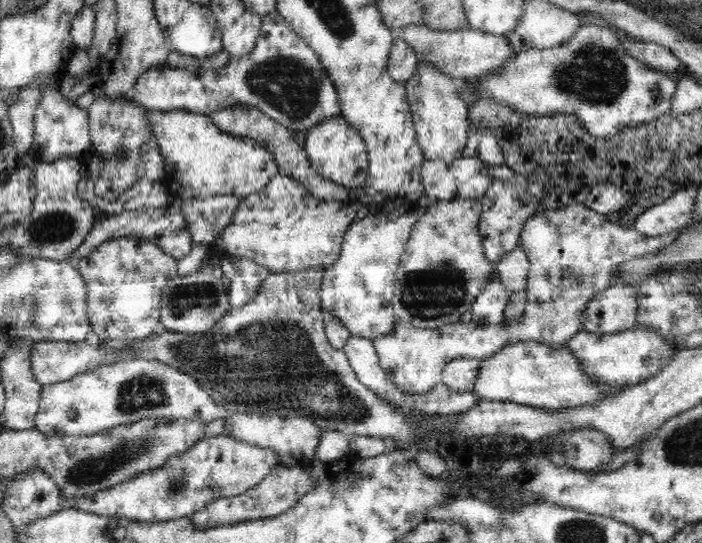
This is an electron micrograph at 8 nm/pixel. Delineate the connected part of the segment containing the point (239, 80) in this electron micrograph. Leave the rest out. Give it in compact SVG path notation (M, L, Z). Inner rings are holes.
M276 10L263 16L256 46L250 54L230 55L226 66L216 71L212 71L211 68L196 70L170 68L167 64L150 68L148 72L142 72L129 97L150 111L186 109L188 112L202 115L210 115L229 106L252 105L292 132L310 129L323 120L331 119L336 114L340 115L340 99L336 85L330 79L328 71L322 67L318 53L304 39L296 35L292 25L286 23L286 19Z

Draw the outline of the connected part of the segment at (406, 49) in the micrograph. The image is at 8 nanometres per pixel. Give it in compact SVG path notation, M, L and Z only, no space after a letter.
M393 34L390 60L388 60L388 73L392 79L404 85L414 74L418 66L418 57L413 48L408 46L397 34Z

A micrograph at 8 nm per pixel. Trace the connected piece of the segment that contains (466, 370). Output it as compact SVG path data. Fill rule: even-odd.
M458 357L448 361L443 370L442 383L456 392L470 392L480 365L481 360L470 357Z

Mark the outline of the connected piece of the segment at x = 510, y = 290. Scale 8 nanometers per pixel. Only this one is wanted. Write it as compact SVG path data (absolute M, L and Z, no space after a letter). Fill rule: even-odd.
M517 247L508 252L494 266L499 280L509 295L527 289L530 262L524 249Z

